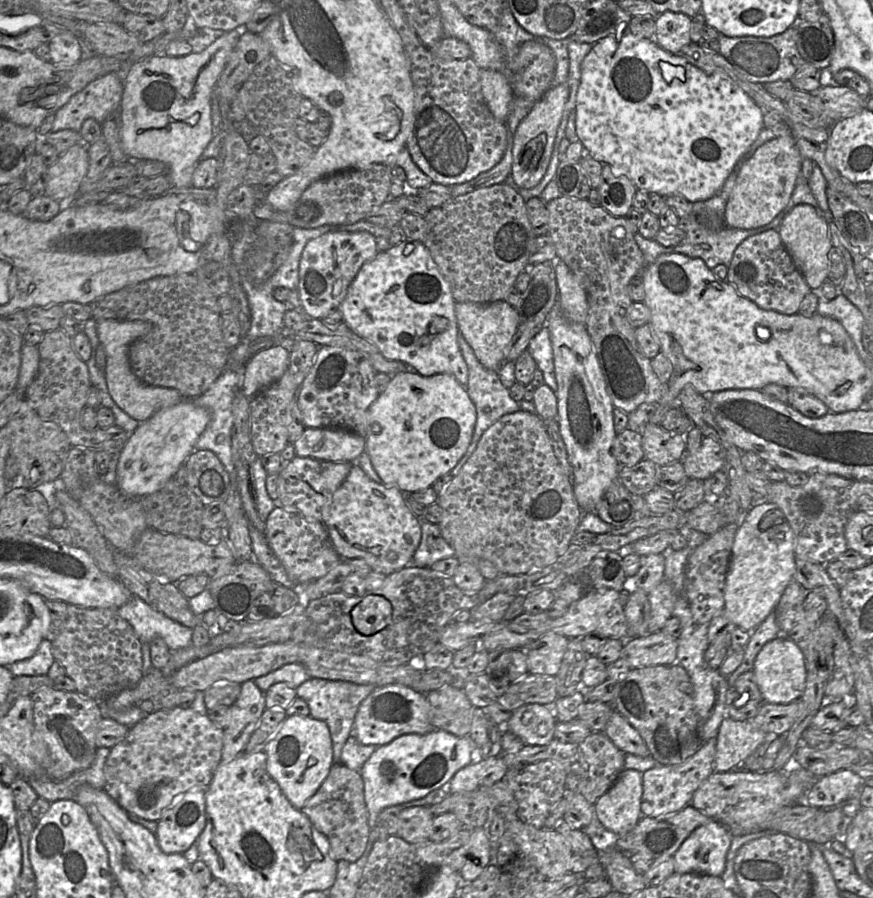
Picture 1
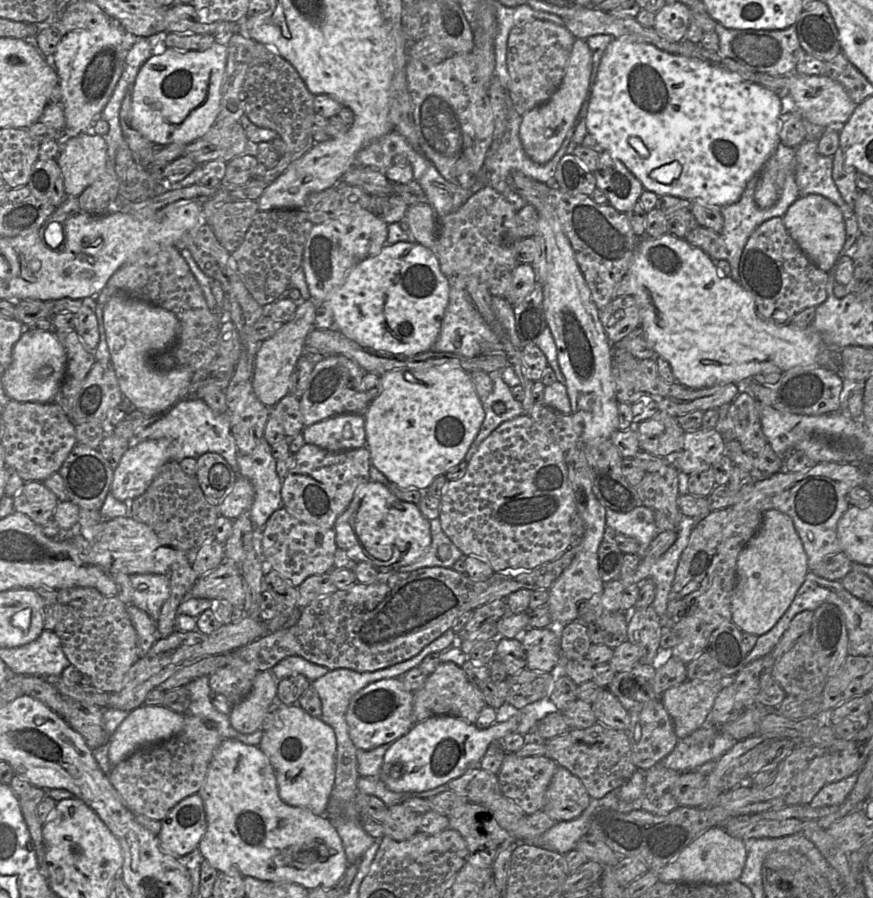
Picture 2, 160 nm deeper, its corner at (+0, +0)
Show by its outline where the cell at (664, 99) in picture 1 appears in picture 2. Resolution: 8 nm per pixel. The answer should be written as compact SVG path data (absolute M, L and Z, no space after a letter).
M614 39L600 60L597 77L589 97L585 123L588 134L594 137L602 151L620 160L641 181L644 190L652 191L658 196L675 196L691 202L723 207L739 200L747 182L761 171L765 162L774 153L780 143L781 113L781 98L764 86L743 79L737 73L714 67L698 58L664 52L651 44Z

